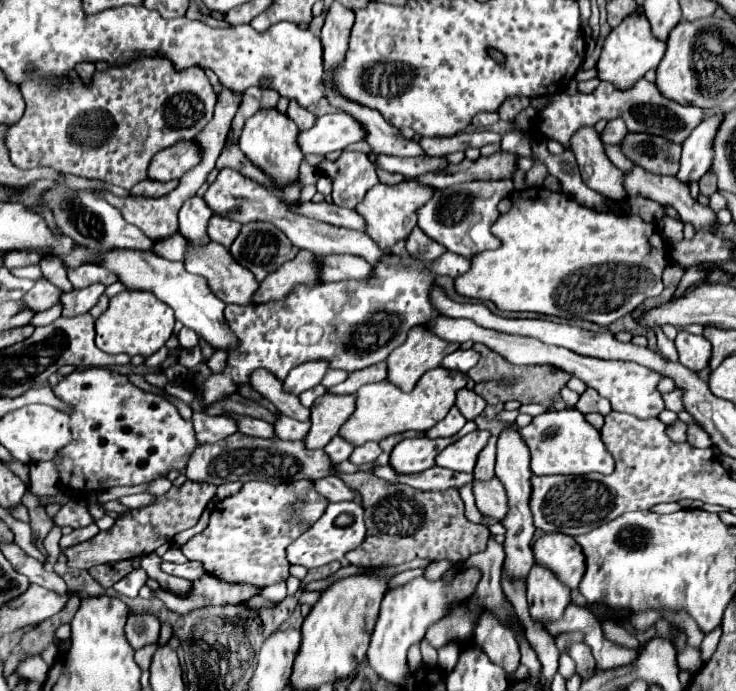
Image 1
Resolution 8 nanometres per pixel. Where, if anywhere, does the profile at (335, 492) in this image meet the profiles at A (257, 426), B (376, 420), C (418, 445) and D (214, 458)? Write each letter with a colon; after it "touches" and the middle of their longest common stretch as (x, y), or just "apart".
A: apart
B: apart
C: apart
D: touches (325, 477)

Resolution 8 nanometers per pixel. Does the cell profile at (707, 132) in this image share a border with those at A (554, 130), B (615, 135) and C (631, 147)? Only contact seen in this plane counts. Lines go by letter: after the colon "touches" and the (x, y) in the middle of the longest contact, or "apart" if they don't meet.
A: touches (691, 131)
B: apart
C: touches (679, 160)

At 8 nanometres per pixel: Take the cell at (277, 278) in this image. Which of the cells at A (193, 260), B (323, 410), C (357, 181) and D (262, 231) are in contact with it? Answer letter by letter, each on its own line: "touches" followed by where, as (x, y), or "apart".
A: touches (253, 294)
B: apart
C: apart
D: touches (279, 267)

